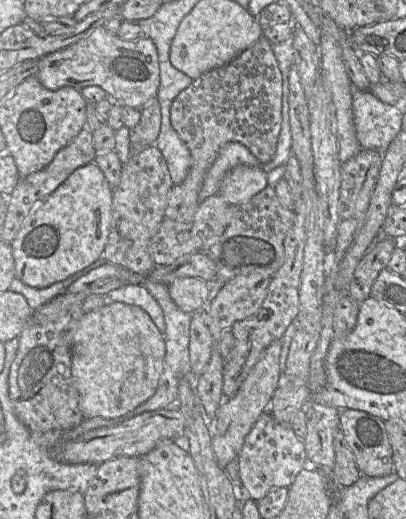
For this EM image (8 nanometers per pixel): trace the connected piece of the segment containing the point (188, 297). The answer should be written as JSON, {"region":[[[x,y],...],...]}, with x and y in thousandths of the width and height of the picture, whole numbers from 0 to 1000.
{"region":[[[490,534],[436,536],[414,549],[431,586],[458,603],[475,603],[512,584],[515,541]]]}

